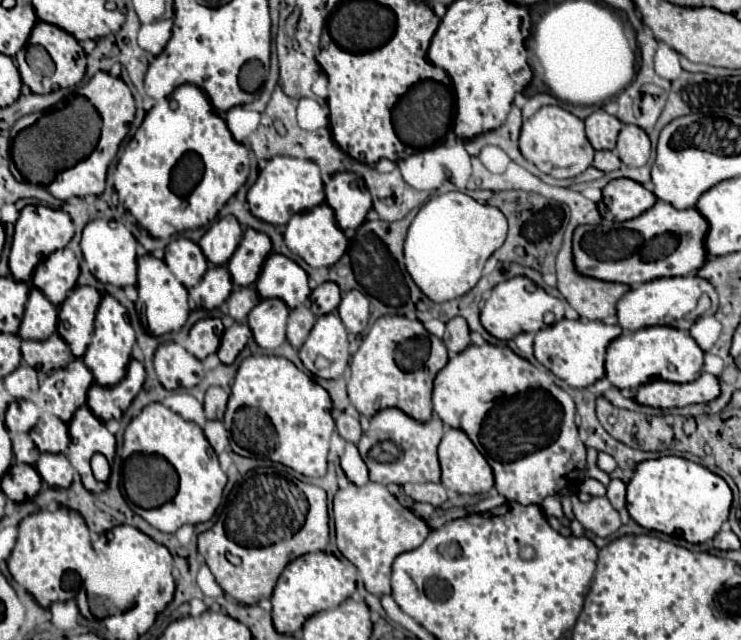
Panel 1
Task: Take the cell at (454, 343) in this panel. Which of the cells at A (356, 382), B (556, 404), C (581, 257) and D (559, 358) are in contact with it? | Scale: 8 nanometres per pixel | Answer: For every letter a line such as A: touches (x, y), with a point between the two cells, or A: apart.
A: touches (445, 346)
B: touches (461, 351)
C: apart
D: apart

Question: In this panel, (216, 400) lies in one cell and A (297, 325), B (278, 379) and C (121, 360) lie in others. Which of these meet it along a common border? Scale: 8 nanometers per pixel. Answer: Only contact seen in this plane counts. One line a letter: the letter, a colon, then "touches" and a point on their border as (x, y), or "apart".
A: apart
B: touches (225, 411)
C: apart

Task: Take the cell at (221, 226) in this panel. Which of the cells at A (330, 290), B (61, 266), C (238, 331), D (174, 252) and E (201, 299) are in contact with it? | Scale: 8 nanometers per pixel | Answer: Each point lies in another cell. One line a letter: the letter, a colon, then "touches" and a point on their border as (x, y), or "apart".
A: apart
B: apart
C: apart
D: touches (203, 253)
E: touches (217, 265)

